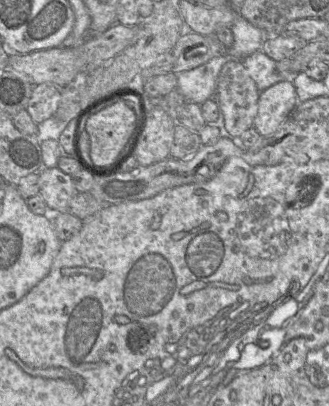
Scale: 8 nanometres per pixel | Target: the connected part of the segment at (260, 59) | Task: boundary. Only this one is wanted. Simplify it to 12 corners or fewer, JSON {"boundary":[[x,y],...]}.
{"boundary":[[262,50],[241,62],[260,92],[288,78]]}

